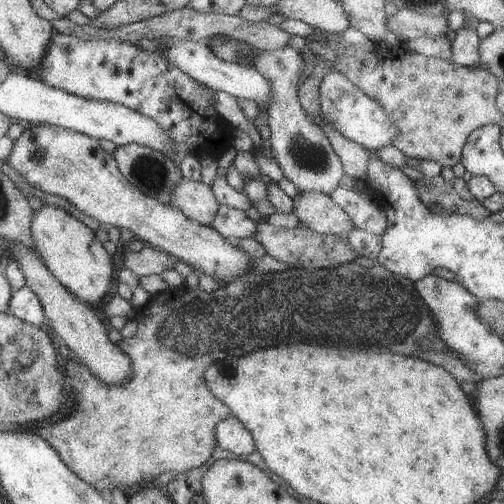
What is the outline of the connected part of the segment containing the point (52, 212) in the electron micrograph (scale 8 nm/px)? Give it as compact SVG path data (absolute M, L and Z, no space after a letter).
M45 204L35 211L31 226L34 228L36 249L47 268L50 268L59 282L65 284L79 300L87 302L96 311L99 310L107 294L107 288L111 288L109 280L113 268L109 254L103 250L93 231L64 208Z

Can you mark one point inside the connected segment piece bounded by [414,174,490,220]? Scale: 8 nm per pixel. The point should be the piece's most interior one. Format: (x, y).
(437, 195)

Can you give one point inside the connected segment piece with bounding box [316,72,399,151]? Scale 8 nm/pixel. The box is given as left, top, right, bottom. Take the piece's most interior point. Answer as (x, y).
(355, 116)

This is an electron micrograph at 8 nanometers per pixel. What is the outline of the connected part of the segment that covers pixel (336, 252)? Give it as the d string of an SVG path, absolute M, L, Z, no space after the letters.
M260 220L255 224L255 234L251 238L259 242L265 249L266 254L269 254L277 262L285 262L289 267L294 265L301 270L335 268L342 264L351 263L351 260L357 256L355 250L349 248L346 240L338 236L317 234L303 226L285 229L270 225L266 220Z

